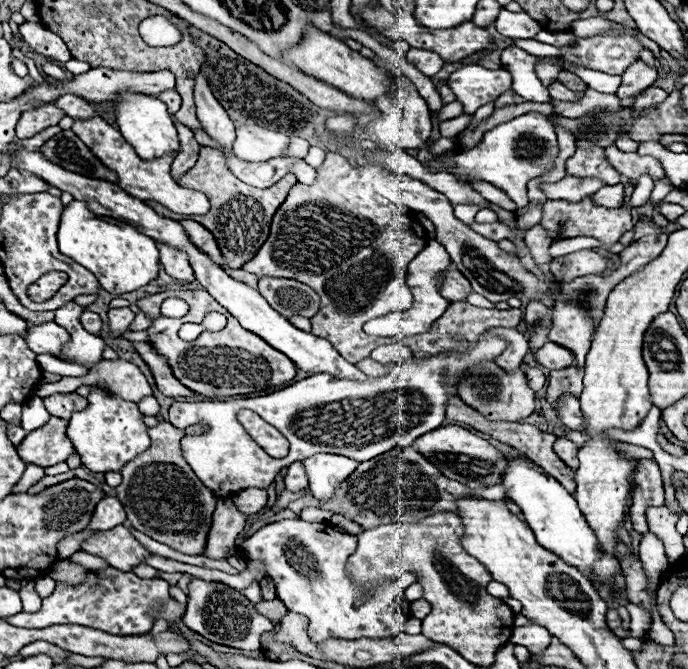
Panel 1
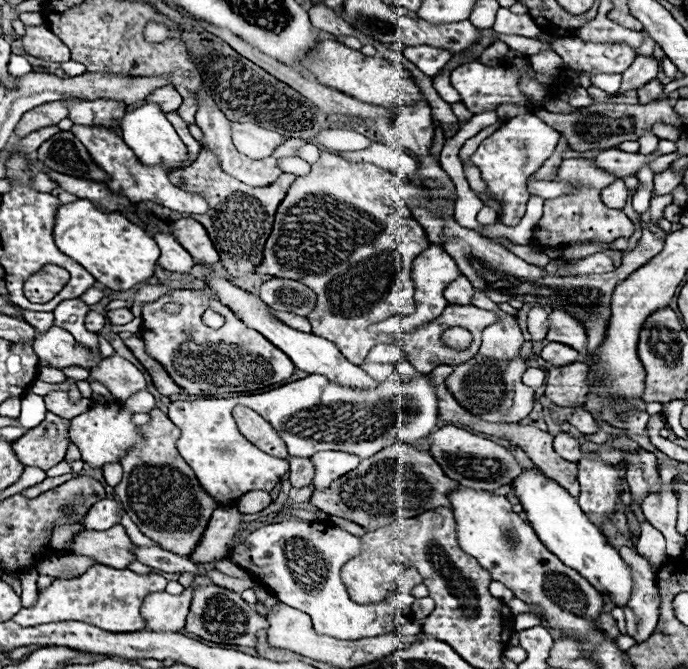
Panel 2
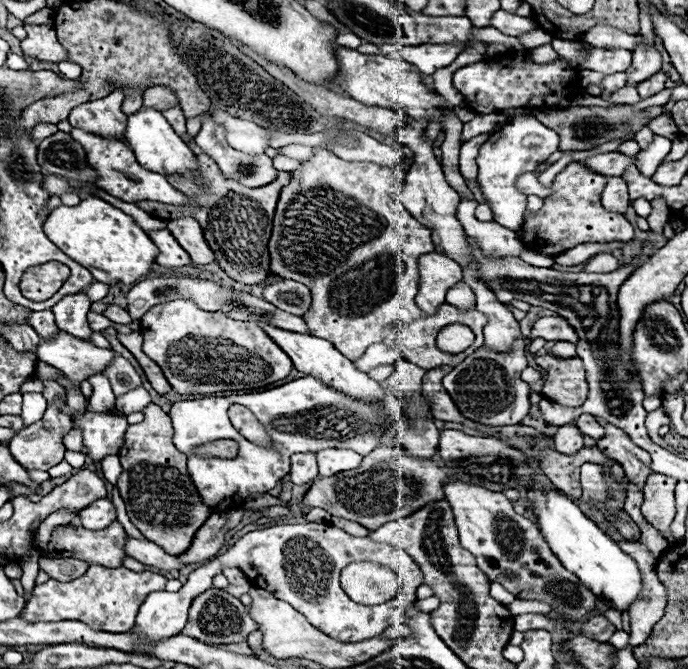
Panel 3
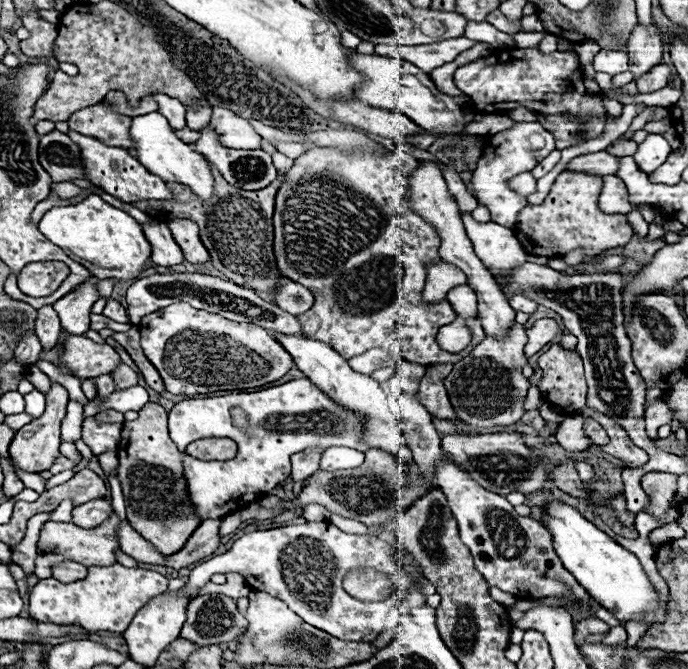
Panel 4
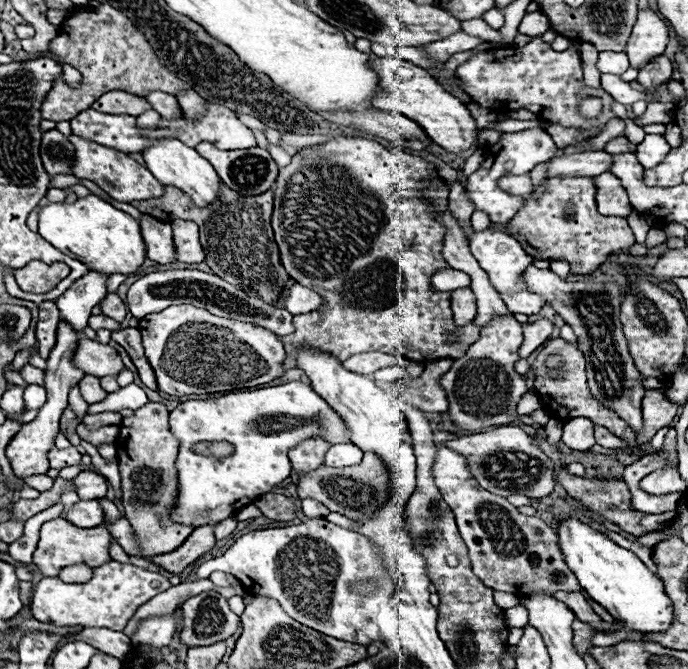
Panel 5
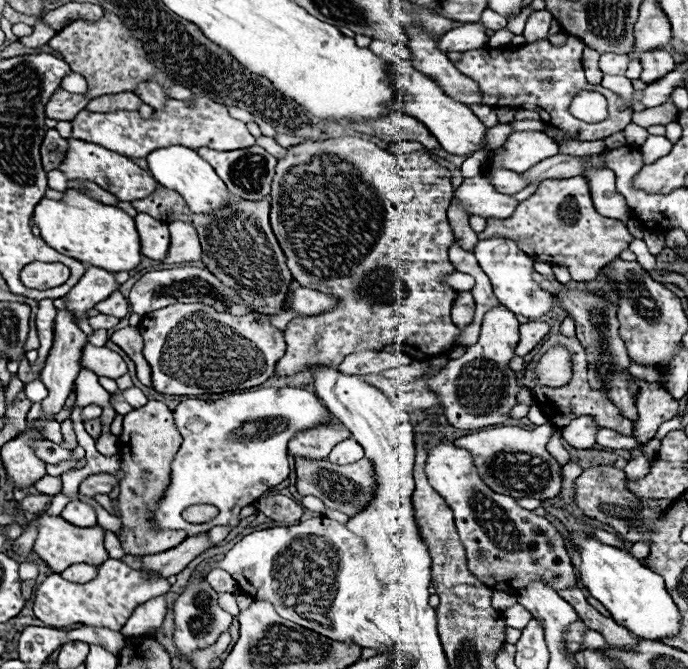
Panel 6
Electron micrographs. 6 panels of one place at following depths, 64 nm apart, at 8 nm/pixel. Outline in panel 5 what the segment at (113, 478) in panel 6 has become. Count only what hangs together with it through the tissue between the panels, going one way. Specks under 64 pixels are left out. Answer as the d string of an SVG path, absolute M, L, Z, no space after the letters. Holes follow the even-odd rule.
M80 472L76 476L76 482L72 482L80 500L94 500L104 498L108 490L108 480L96 472Z

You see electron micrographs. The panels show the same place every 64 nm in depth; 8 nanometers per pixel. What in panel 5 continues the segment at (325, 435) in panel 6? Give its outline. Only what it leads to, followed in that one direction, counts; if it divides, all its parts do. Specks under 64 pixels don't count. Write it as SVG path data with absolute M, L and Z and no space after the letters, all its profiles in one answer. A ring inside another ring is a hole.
M310 438L310 440L304 440L298 446L294 446L288 452L288 456L290 456L294 470L298 474L304 474L304 472L310 472L310 470L318 468L320 464L324 464L324 456L326 456L328 448L330 448L330 442L326 442L324 438Z

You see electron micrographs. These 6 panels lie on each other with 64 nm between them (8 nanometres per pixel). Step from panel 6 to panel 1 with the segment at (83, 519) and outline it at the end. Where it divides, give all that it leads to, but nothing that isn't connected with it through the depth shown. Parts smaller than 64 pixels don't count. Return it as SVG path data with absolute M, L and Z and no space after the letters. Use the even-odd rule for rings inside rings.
M104 496L94 508L88 528L90 530L110 530L110 528L122 524L124 520L126 520L126 512L124 512L122 504L118 502L118 498Z

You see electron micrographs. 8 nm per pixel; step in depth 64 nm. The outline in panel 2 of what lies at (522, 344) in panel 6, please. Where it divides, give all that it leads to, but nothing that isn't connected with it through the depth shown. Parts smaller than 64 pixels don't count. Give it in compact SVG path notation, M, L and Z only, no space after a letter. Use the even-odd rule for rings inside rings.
M552 310L552 314L548 314L546 318L546 324L548 324L548 332L546 332L548 342L560 342L572 346L580 352L580 360L584 360L586 334L582 324L578 324L570 314L562 310Z

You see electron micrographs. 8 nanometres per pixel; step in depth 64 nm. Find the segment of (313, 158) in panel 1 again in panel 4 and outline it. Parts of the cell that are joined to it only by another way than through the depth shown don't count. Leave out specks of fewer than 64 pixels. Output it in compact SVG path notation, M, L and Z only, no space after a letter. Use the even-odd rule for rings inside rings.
M276 142L274 146L276 146L276 150L284 152L290 158L298 158L302 152L308 150L304 144L296 144L296 142Z

